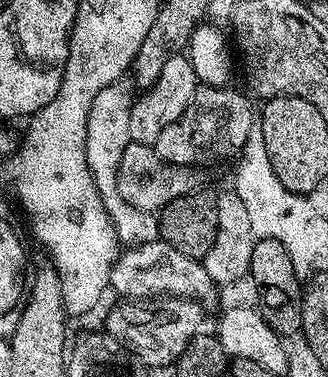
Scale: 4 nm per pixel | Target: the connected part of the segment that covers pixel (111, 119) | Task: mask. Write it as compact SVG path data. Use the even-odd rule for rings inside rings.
M131 76L120 77L109 87L98 91L90 105L90 116L87 120L87 165L91 169L98 187L103 206L106 207L108 218L117 230L120 228L120 205L121 196L118 195L117 173L118 165L122 159L123 151L131 144L130 141L130 111L136 95L136 84Z

